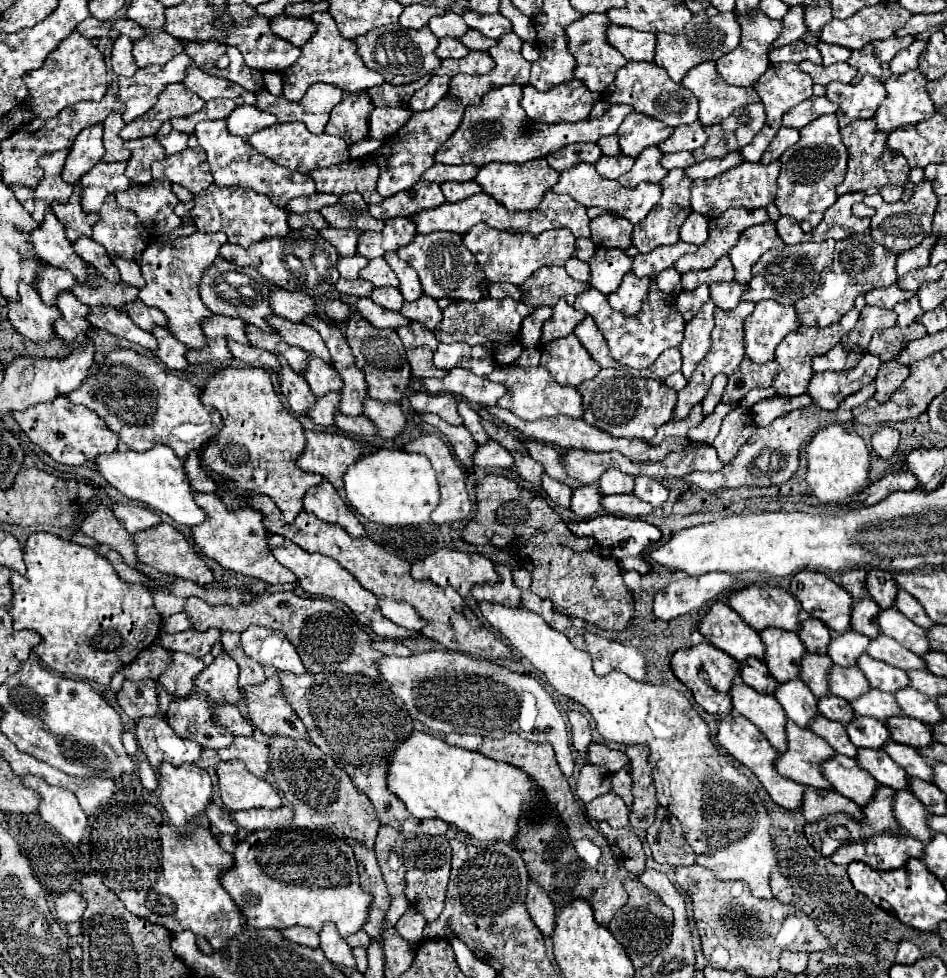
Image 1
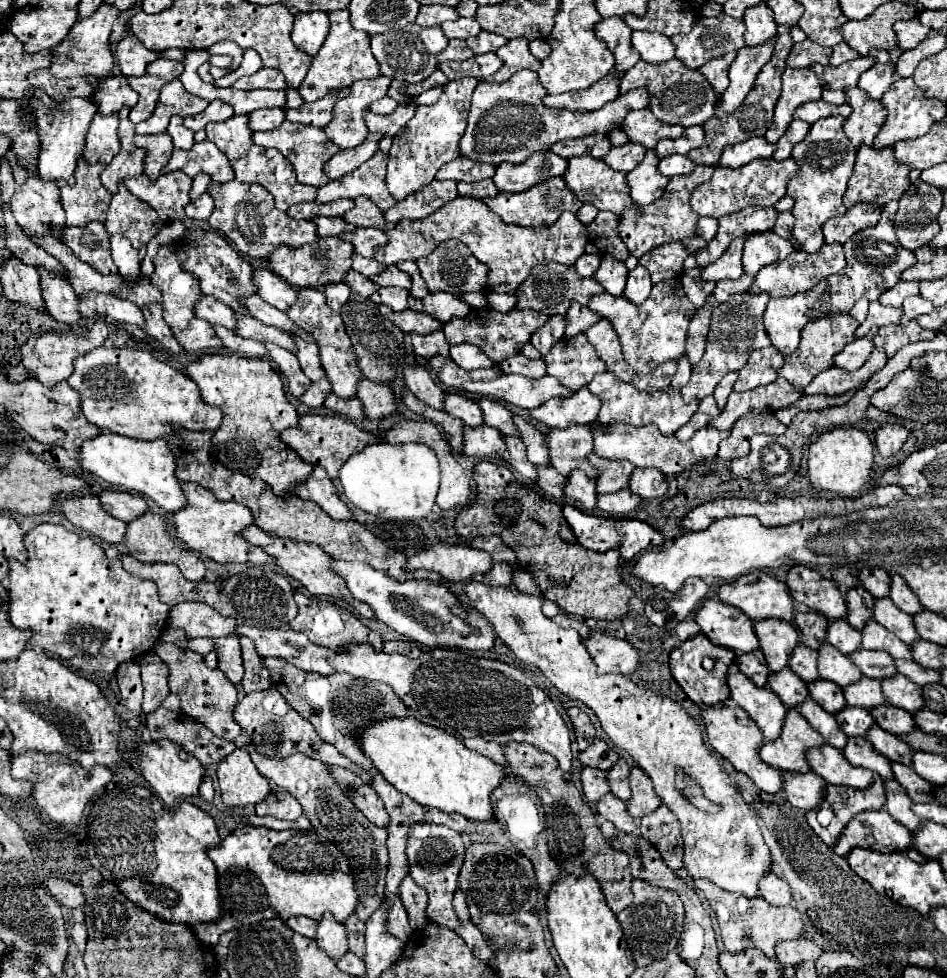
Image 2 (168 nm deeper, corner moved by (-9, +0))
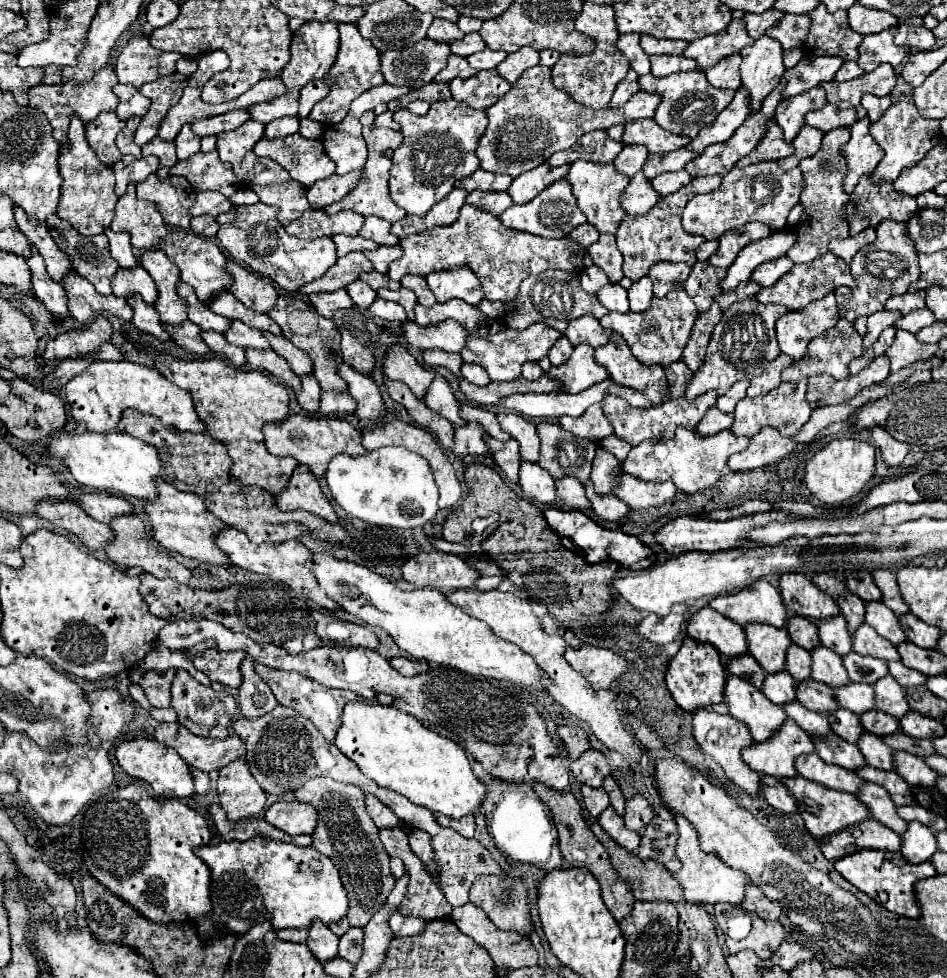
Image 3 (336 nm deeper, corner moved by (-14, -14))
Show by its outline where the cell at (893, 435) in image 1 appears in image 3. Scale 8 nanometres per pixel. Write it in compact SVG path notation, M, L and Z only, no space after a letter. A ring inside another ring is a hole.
M878 426L870 428L870 436L878 444L878 448L882 452L882 460L888 466L898 466L904 460L904 456L908 454L908 444L894 440L886 430L882 430Z

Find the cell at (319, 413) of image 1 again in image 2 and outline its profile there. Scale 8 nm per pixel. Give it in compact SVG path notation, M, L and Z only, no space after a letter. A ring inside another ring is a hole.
M325 378L321 382L311 384L311 388L305 392L305 396L301 396L299 400L307 406L307 408L323 408L325 398L331 394L331 382Z

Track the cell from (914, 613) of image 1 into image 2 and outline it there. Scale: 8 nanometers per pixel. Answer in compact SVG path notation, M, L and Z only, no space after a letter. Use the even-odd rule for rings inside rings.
M891 574L891 580L893 580L893 584L891 584L891 596L889 596L889 598L891 598L903 612L907 612L907 614L911 614L911 616L919 614L919 612L923 610L923 606L921 606L921 602L919 602L919 598L909 590L909 586L905 584L905 580L901 580L899 574Z

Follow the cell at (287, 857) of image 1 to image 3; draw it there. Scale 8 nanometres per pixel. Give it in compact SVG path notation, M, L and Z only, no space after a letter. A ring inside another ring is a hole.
M264 836L250 838L246 842L220 842L216 846L198 846L194 848L194 854L206 862L210 868L210 900L212 900L212 912L204 918L196 918L196 928L202 938L216 936L220 930L234 932L236 936L252 928L254 924L268 918L274 926L274 930L282 928L310 928L312 920L322 920L324 924L338 922L346 916L348 908L348 896L342 888L342 880L338 876L338 870L330 862L330 858L318 854L312 846L300 848L296 844L276 842Z

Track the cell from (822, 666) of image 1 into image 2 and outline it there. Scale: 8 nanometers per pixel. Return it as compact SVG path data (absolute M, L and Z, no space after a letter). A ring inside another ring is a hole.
M799 642L797 650L793 650L793 654L789 658L789 668L801 680L805 680L807 684L815 682L819 678L819 674L817 674L817 658L819 658L817 650L811 650L811 648L807 648L805 644Z

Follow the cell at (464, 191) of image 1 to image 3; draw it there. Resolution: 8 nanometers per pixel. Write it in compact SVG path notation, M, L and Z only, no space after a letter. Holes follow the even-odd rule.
M482 190L470 192L466 202L474 204L474 206L478 206L482 210L488 210L488 212L492 212L496 216L500 216L506 208L510 208L514 204L508 192L482 192Z

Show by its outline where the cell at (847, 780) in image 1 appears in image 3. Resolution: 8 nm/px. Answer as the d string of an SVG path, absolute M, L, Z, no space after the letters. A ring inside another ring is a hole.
M816 752L798 756L794 760L794 766L796 766L796 770L798 770L798 774L802 778L818 782L818 784L824 784L826 788L834 788L834 790L856 794L858 788L864 784L864 780L860 780L856 776L856 772L846 770L842 766L826 764Z

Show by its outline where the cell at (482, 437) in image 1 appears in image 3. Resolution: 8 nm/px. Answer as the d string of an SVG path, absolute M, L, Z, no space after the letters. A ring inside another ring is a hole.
M436 374L436 378L432 380L428 392L424 394L424 402L430 410L438 412L440 416L450 420L452 424L466 424L458 414L458 400L454 398L450 382L444 376Z

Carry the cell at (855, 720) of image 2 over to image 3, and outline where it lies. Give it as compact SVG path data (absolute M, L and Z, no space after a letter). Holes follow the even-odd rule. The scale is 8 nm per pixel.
M836 708L834 712L828 714L828 720L830 720L830 728L840 738L844 738L846 742L856 742L858 736L862 734L862 726L858 724L858 716L854 712L850 712L850 710Z

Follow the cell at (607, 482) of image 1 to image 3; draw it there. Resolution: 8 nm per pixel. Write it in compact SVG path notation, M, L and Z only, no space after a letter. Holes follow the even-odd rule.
M598 448L594 462L592 462L592 474L590 474L590 480L594 482L594 488L598 494L612 494L614 492L614 484L618 482L614 478L616 470L618 470L616 456L606 452L604 448Z

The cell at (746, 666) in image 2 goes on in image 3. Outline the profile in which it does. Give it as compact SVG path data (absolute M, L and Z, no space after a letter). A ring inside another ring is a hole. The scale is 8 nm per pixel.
M742 654L736 658L730 658L726 664L730 674L736 674L744 680L748 680L750 684L754 684L756 688L762 688L762 680L764 680L764 672L760 668L760 664L750 656L750 654Z

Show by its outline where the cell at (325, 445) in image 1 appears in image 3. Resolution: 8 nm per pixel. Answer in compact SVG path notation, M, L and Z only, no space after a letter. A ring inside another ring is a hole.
M288 414L280 422L268 422L262 426L262 434L266 440L266 446L276 456L292 456L300 464L308 466L312 474L320 480L322 472L326 472L326 464L330 462L330 456L338 452L346 452L350 456L360 456L366 452L362 448L362 434L344 418L336 416L308 416L308 414Z

